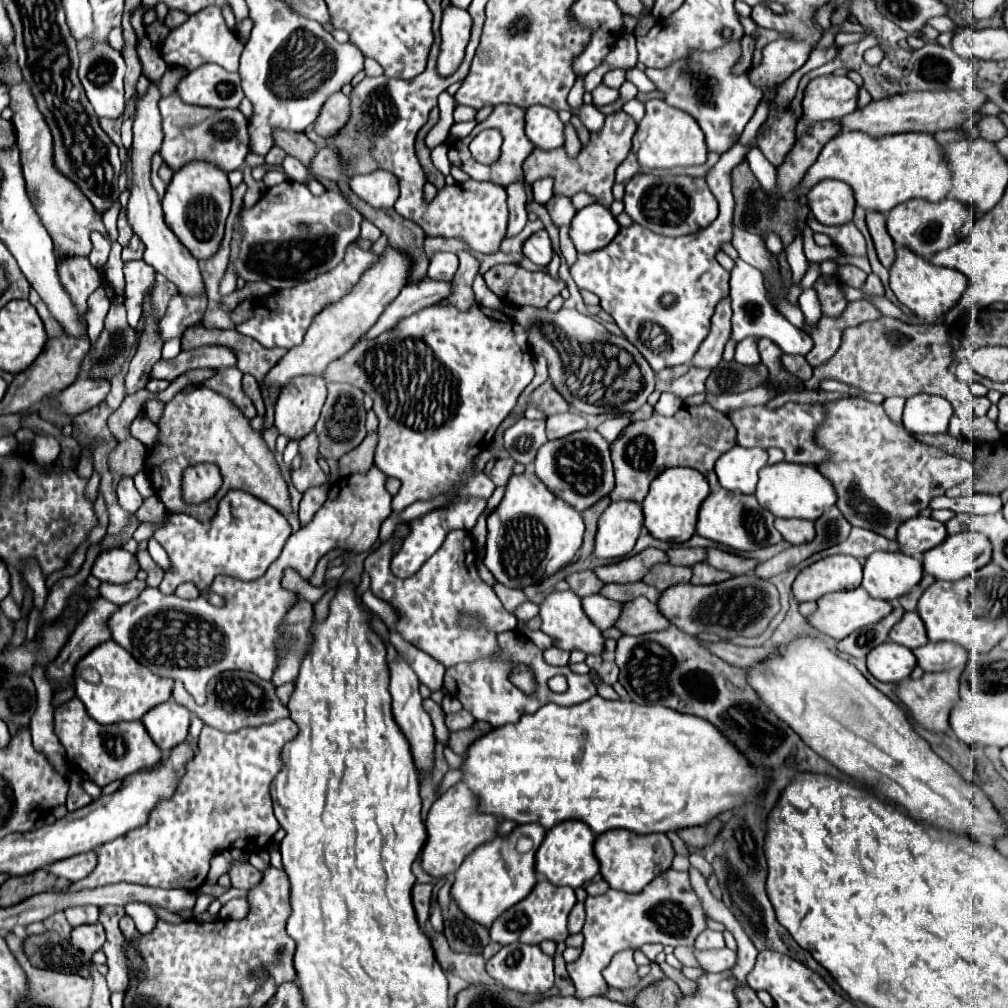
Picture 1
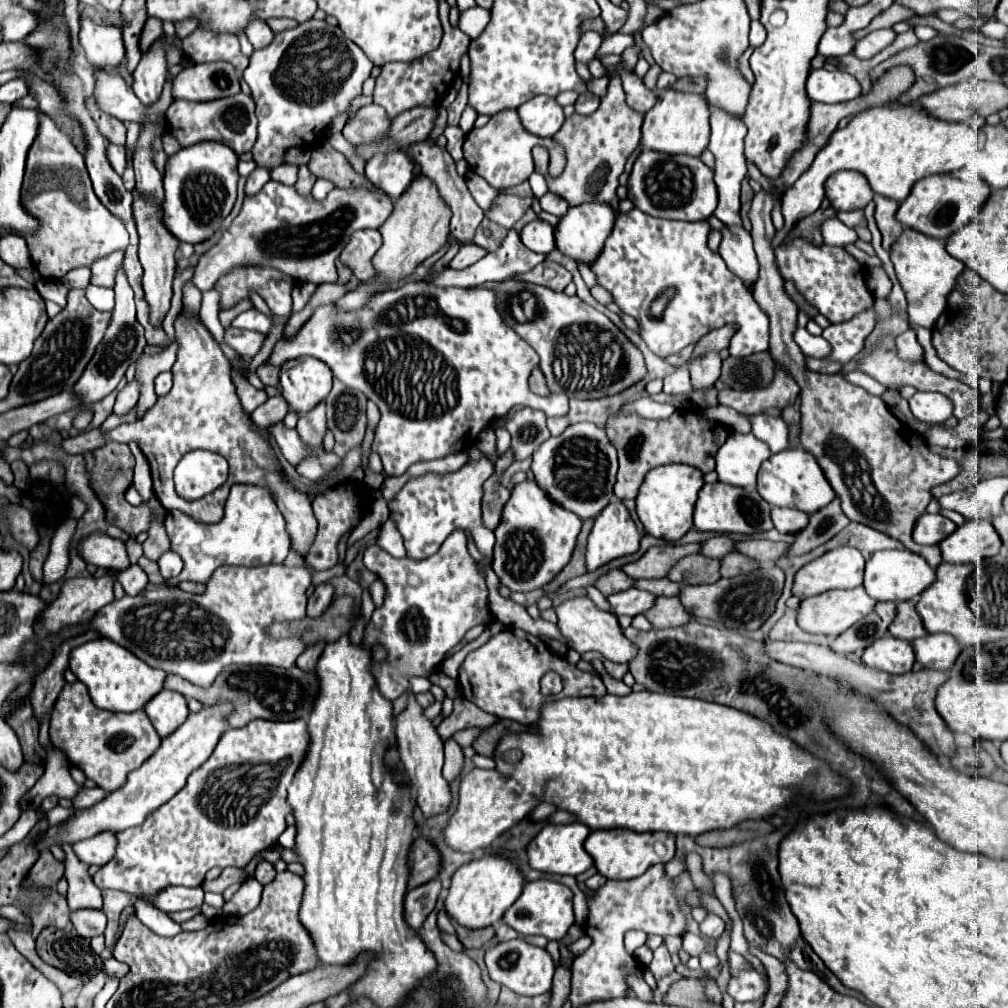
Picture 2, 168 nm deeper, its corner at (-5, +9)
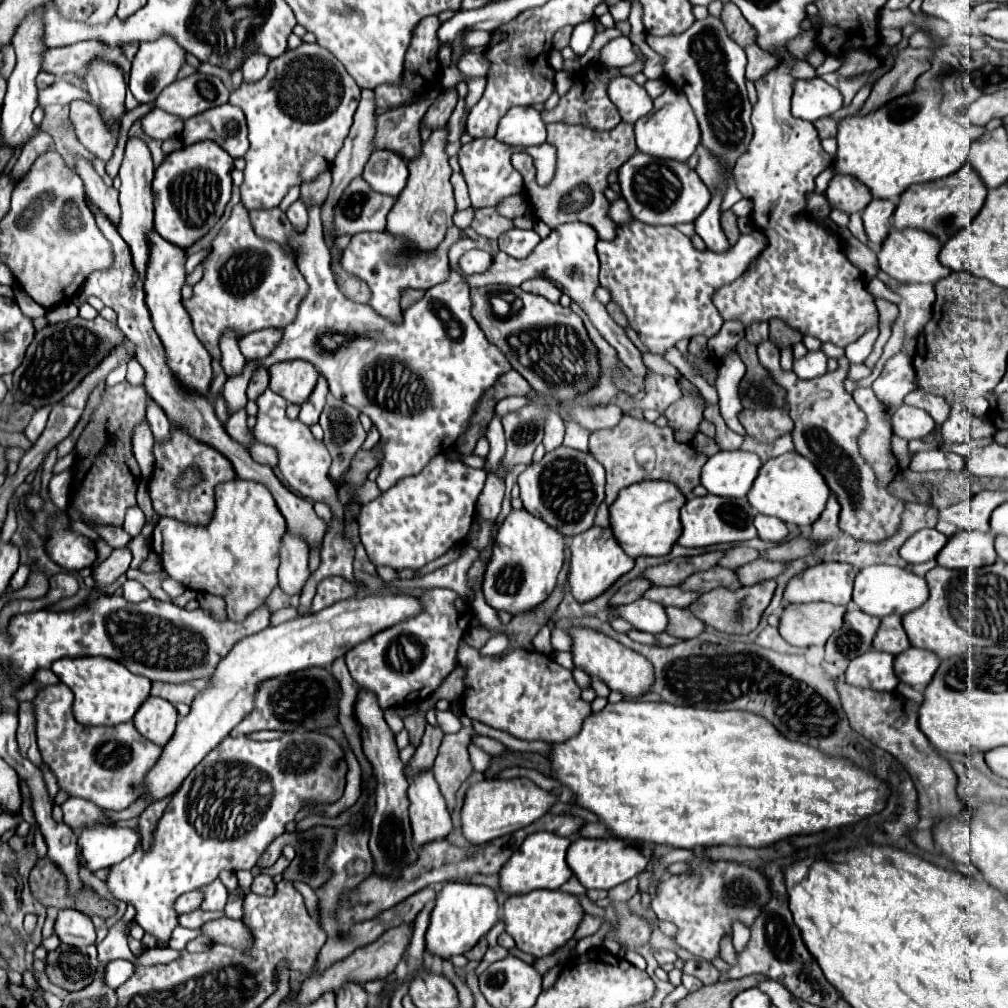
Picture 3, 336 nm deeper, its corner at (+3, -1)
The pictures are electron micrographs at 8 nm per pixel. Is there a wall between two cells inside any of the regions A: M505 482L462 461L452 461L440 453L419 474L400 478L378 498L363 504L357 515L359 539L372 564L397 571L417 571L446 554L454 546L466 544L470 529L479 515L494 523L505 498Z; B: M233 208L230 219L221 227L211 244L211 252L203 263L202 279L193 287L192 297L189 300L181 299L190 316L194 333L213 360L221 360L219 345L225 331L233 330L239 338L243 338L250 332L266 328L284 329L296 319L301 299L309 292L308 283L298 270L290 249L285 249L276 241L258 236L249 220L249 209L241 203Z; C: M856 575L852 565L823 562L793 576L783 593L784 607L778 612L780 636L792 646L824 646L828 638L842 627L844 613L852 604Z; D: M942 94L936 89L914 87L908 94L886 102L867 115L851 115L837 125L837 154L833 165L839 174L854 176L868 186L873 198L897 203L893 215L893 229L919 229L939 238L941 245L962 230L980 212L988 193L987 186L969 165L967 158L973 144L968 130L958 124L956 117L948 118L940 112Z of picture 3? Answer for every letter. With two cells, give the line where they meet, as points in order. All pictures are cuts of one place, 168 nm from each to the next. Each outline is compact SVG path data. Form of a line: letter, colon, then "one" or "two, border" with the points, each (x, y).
A: two, border (487, 475), (476, 499), (475, 509), (477, 514)
B: one
C: two, border (784, 604), (825, 601), (847, 607)
D: two, border (967, 161), (953, 173), (944, 177), (910, 185), (899, 196), (897, 202)

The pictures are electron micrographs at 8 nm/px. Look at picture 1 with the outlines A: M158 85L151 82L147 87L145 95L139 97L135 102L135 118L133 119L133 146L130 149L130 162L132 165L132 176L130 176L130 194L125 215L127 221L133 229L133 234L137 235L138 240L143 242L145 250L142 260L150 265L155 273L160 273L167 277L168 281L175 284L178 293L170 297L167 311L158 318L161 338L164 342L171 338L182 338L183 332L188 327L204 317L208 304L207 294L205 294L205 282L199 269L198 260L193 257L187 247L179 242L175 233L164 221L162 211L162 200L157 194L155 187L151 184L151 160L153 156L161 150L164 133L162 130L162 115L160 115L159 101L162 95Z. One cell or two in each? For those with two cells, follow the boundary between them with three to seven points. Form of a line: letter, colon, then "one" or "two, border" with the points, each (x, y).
A: two, border (203, 292), (193, 296), (178, 293)

